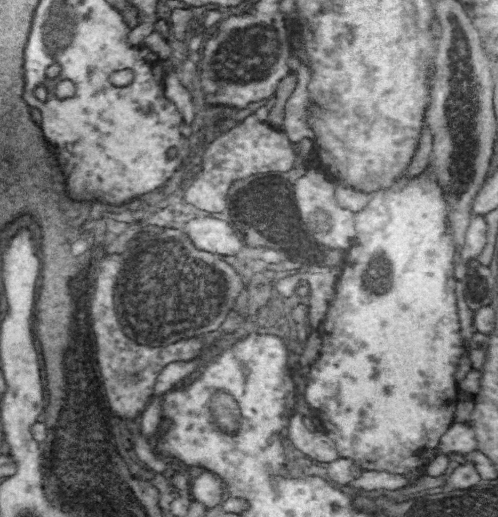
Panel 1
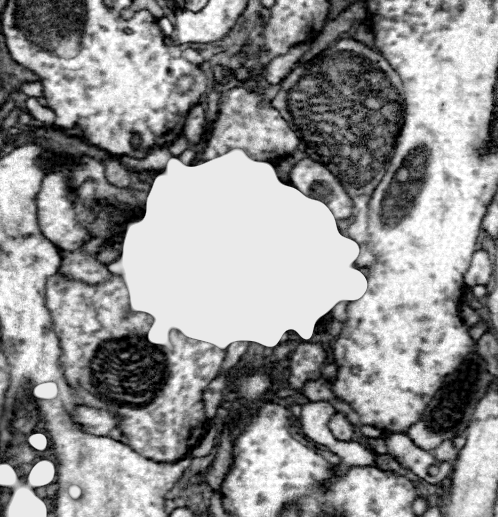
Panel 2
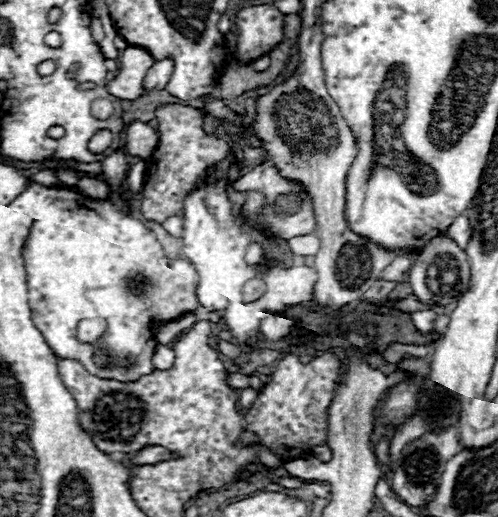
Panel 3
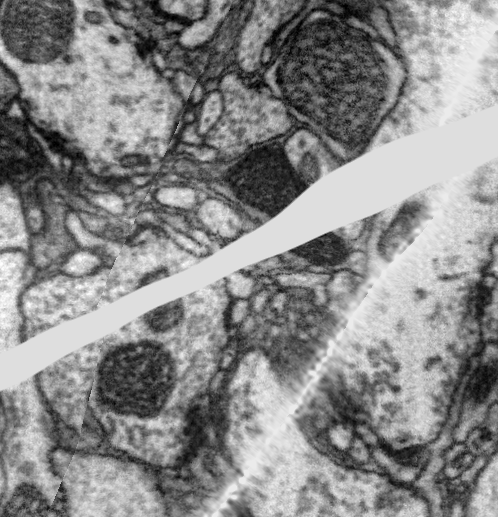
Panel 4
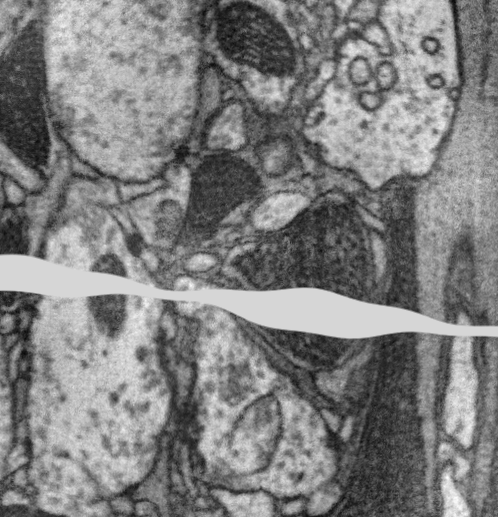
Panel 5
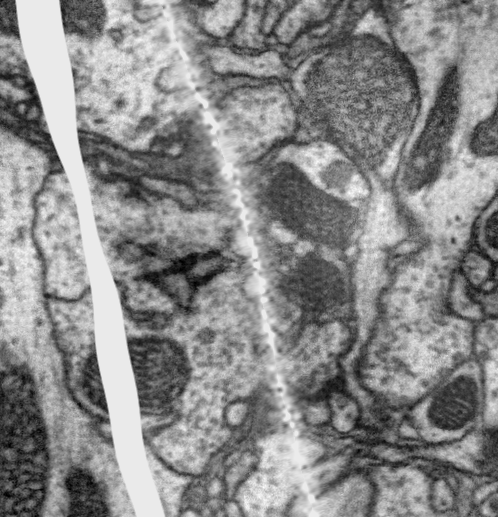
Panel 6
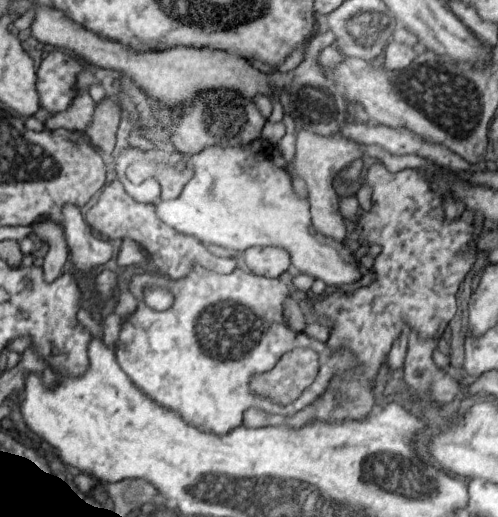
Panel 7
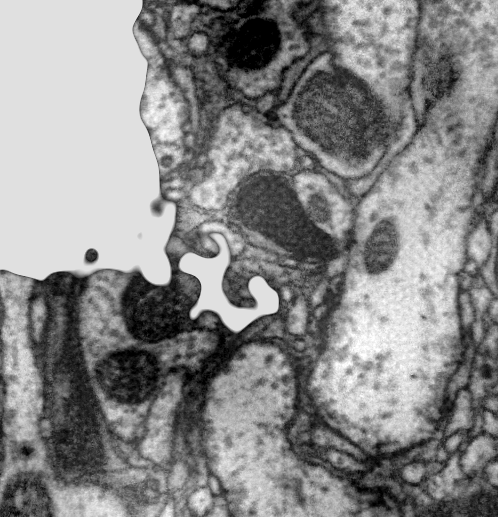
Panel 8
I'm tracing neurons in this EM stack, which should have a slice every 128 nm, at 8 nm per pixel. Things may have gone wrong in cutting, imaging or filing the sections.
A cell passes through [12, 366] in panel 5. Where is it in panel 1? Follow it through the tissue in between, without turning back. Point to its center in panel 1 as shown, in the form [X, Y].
[472, 383]

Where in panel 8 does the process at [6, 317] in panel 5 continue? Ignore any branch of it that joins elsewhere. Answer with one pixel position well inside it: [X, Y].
[497, 311]

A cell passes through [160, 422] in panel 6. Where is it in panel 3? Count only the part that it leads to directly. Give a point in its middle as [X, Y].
[153, 455]

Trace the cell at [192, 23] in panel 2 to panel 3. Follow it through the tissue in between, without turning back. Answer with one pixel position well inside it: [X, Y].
[158, 76]

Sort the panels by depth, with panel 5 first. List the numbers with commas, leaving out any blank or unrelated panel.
5, 1, 8, 4, 2, 6, 3, 7

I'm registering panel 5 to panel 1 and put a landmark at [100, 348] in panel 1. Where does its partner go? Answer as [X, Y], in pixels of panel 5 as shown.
[380, 361]

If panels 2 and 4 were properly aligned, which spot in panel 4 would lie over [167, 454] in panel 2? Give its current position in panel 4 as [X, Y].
[177, 463]

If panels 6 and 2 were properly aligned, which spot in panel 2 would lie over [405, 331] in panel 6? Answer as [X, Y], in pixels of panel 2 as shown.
[397, 340]

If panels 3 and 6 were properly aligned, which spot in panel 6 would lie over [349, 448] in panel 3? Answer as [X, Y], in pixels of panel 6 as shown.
[373, 397]

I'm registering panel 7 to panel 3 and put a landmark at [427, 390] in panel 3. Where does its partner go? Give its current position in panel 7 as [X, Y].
[437, 105]

